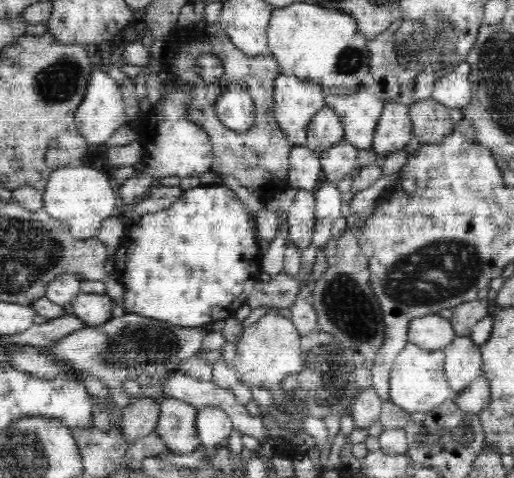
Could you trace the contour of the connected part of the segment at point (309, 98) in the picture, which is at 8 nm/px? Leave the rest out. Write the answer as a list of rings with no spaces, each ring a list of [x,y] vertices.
[[[279,74],[274,81],[274,116],[294,146],[305,146],[314,115],[325,107],[325,89],[315,81]]]

